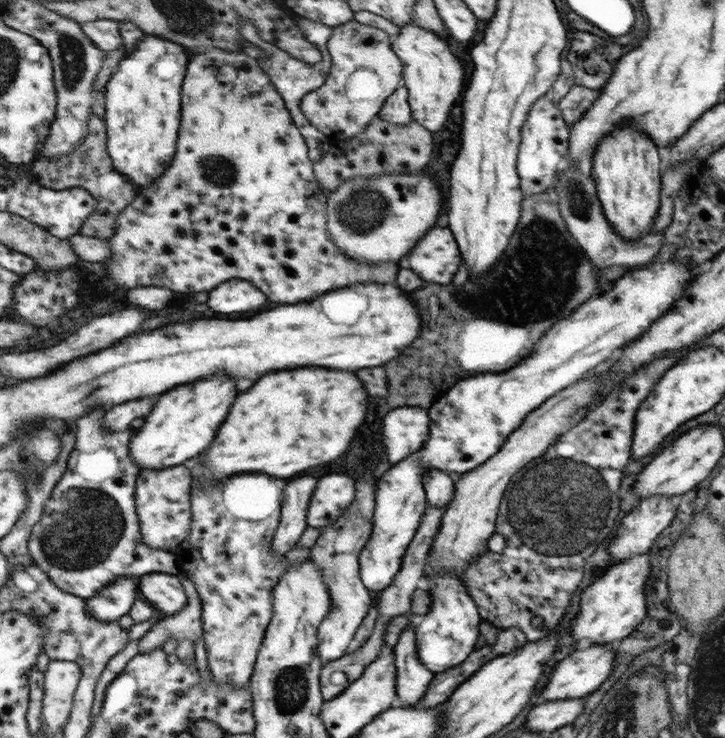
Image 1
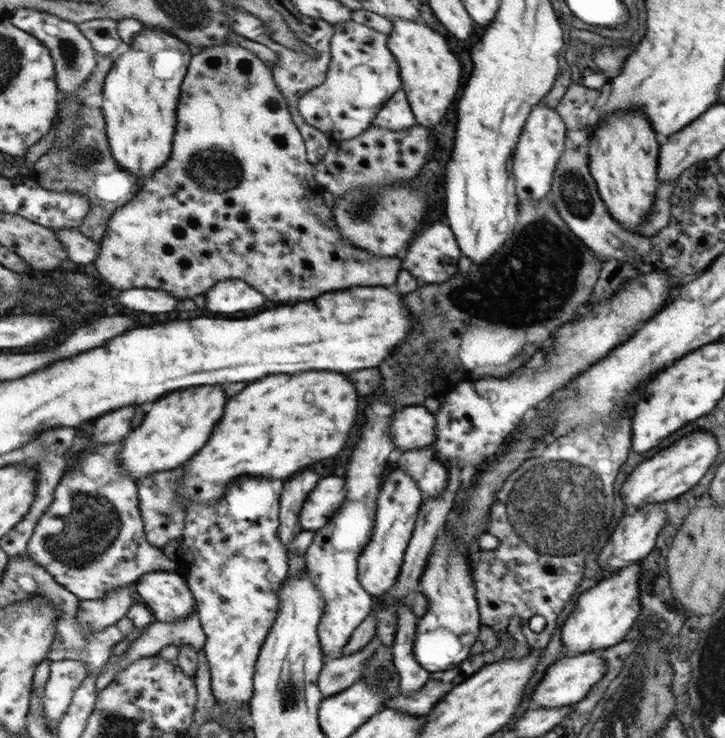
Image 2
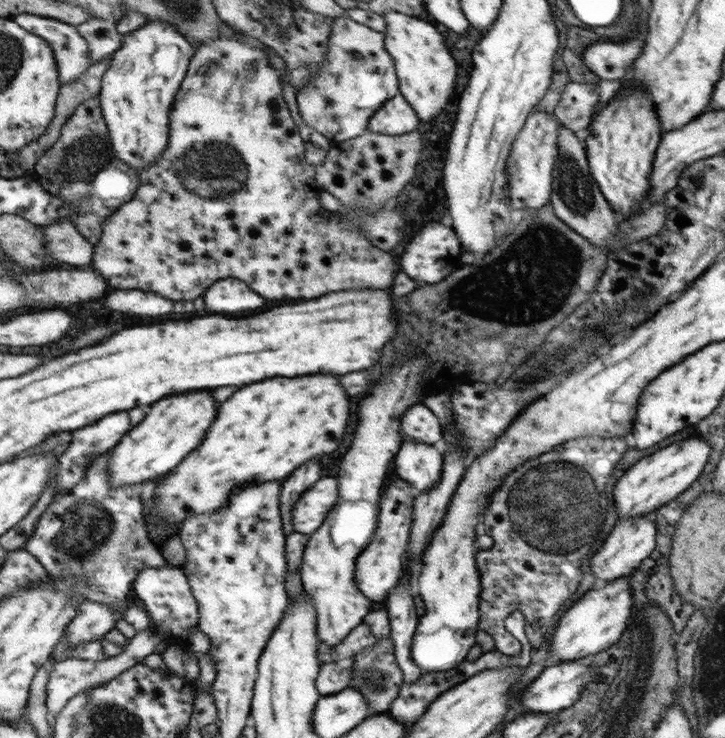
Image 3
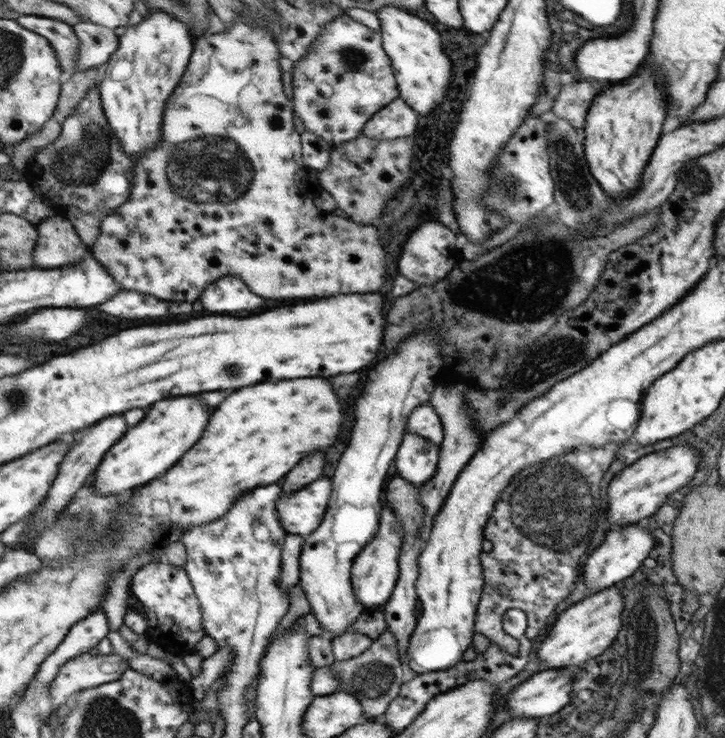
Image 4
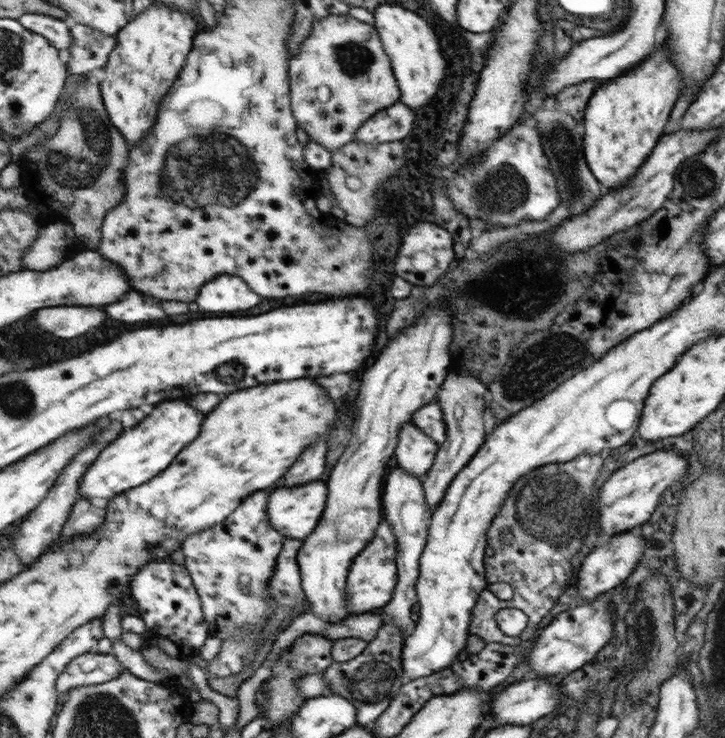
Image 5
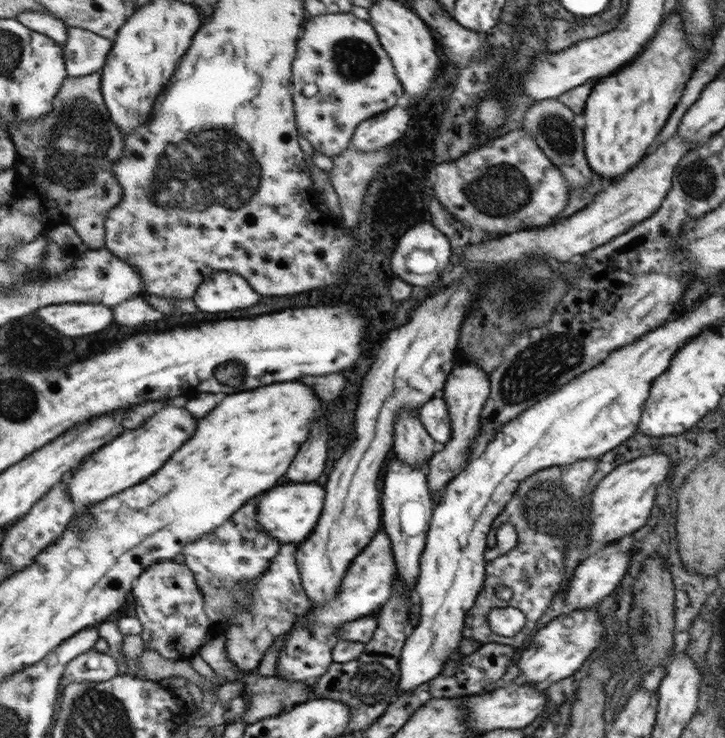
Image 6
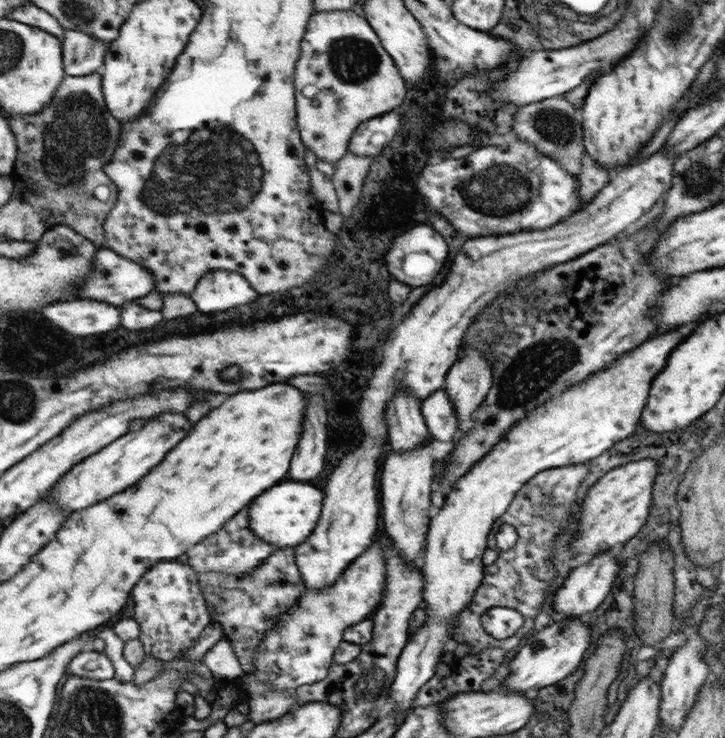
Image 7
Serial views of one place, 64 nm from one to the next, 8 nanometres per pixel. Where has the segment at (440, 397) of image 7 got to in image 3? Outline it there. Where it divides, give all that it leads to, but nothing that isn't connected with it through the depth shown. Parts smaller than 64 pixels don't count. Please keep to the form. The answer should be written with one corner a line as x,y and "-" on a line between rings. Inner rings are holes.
415,404
405,411
401,418
400,434
402,442
440,446
443,441
439,419
428,407

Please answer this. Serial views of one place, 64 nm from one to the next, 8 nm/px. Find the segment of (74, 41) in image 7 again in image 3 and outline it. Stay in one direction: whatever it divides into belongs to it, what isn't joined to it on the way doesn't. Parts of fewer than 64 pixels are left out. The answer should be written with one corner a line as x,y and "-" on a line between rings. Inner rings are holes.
97,17
78,26
81,35
89,41
93,63
109,59
123,46
124,36
117,32
117,23

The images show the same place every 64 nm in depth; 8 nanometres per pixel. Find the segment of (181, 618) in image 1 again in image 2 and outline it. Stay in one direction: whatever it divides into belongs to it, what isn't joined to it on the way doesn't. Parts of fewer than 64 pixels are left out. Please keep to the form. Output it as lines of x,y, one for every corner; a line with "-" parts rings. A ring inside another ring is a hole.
193,607
193,611
189,615
185,615
179,621
159,621
147,627
145,632
134,640
127,648
125,658
116,662
121,668
127,668
143,657
150,657
159,654
165,646
169,644
177,647
187,644
195,651
203,649
205,645
205,635
201,630
199,619
197,619
197,609

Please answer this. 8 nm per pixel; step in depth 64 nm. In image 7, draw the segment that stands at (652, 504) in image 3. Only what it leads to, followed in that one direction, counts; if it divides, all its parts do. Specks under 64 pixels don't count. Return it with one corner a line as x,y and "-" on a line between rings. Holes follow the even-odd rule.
651,458
627,462
609,470
591,485
585,494
583,510
581,510
581,524
573,540
573,550
577,551
580,560
587,556
609,550
617,550
625,541
636,536
644,528
648,513
652,506
652,487
657,476
657,462

